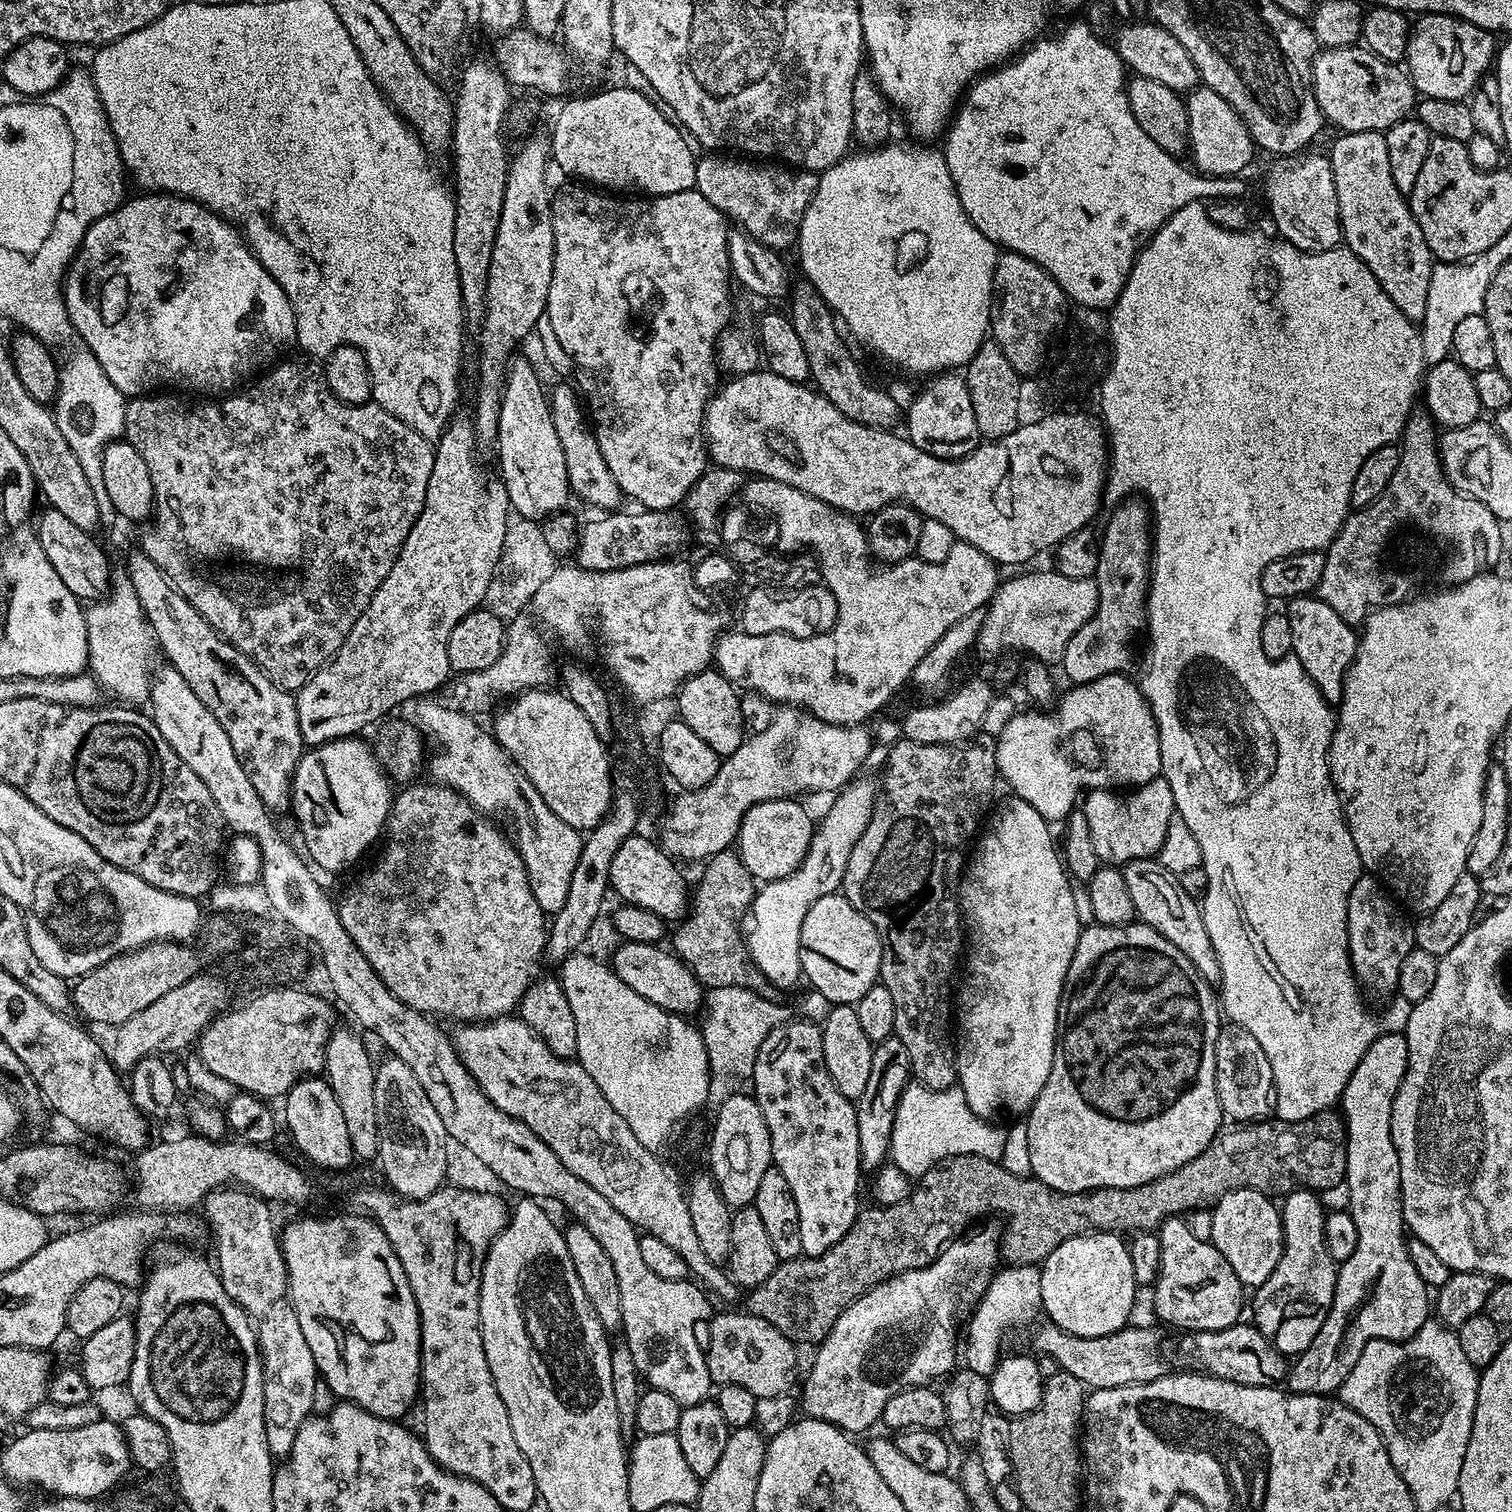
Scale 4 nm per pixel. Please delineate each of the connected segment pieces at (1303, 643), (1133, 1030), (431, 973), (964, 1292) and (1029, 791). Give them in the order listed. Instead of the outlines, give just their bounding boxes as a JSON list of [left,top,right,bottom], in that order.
[[1286,594,1357,701],[1024,922,1222,1192],[338,783,549,1022],[804,1222,1002,1434],[996,672,1162,822]]

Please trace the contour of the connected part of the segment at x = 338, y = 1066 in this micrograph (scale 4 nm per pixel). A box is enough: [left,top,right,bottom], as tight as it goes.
[323,1027,380,1157]

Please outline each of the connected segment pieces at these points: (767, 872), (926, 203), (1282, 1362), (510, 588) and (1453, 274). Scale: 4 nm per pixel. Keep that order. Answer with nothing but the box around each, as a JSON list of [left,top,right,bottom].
[[735,798,814,882],[798,142,997,373],[1176,1322,1290,1388],[485,511,558,621],[1423,246,1499,344]]

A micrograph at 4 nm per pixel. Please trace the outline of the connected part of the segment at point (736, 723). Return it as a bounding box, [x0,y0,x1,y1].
[674,670,746,758]

